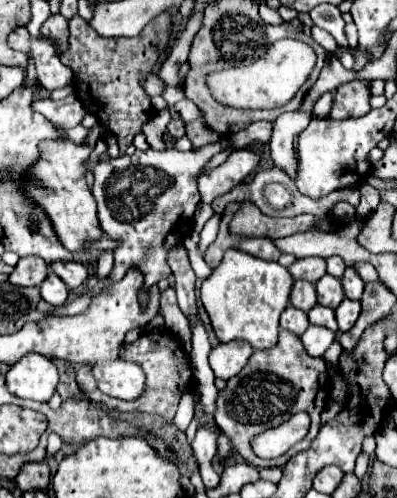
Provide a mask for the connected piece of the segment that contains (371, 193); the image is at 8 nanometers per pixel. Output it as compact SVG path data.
M360 187L360 193L362 193L362 197L360 197L360 205L356 207L356 213L362 217L368 217L378 207L380 193L374 187Z

